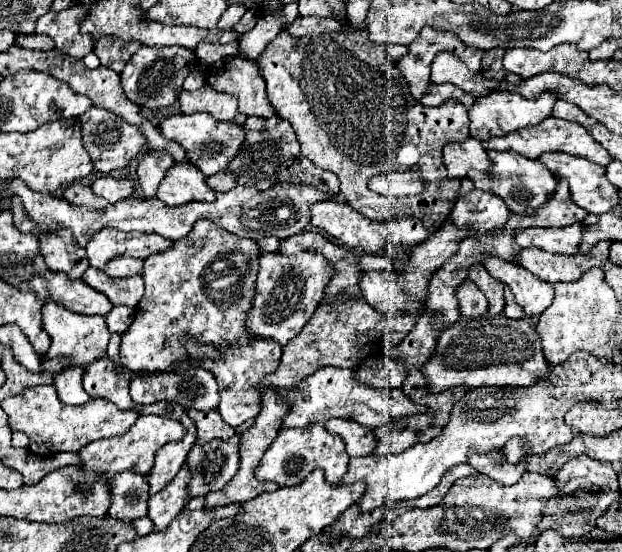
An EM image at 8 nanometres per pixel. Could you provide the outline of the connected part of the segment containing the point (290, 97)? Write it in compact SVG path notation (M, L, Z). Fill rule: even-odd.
M347 26L343 32L331 34L329 38L313 38L307 48L293 50L295 38L285 30L265 48L265 52L255 60L267 82L269 102L281 118L287 118L301 144L301 154L307 156L315 166L331 170L341 180L341 194L347 204L375 222L385 222L393 218L417 218L425 224L429 236L437 232L451 214L453 202L457 198L457 180L447 180L445 166L441 162L441 148L449 142L463 142L469 138L469 118L467 108L457 100L447 100L441 106L423 106L413 102L405 80L399 70L389 60L385 46L369 42L365 30L355 30ZM387 172L419 172L425 178L425 188L415 196L395 196L387 198L367 188L371 176Z

